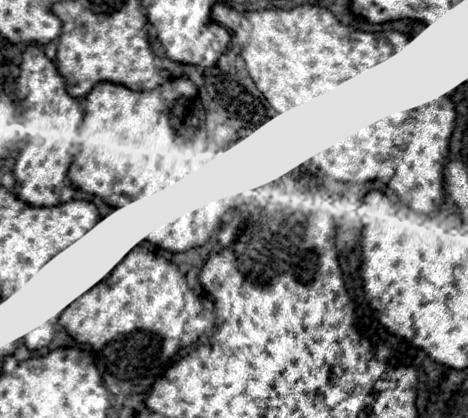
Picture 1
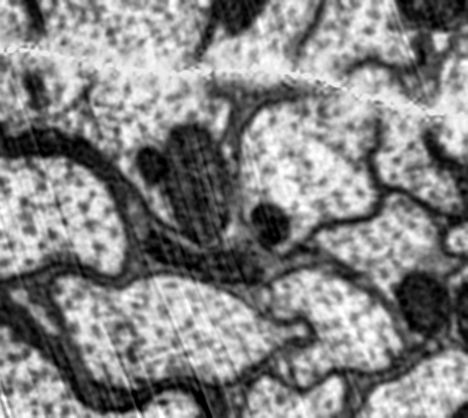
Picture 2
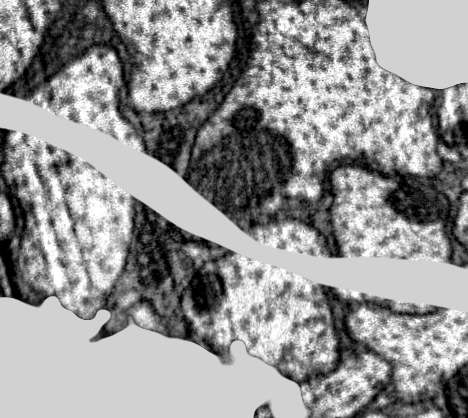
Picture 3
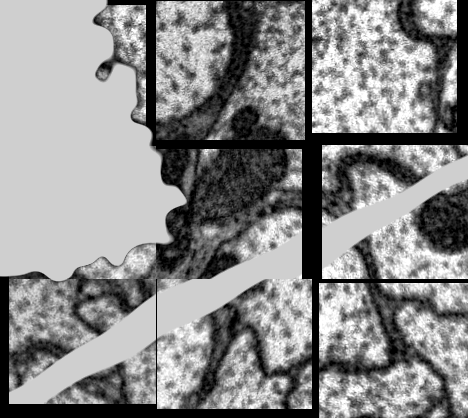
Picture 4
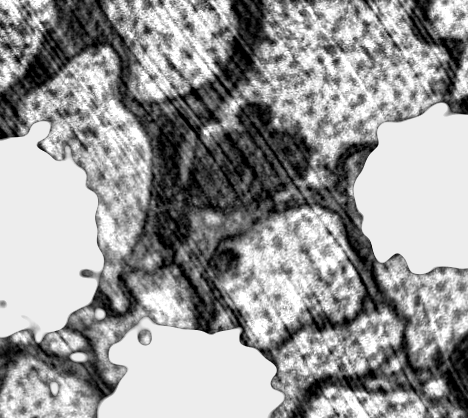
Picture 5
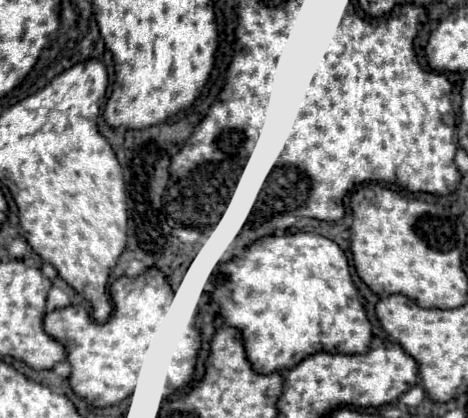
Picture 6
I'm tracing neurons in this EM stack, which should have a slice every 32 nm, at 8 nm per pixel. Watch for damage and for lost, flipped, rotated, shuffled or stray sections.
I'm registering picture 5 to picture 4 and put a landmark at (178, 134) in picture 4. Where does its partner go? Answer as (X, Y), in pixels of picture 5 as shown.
(170, 115)

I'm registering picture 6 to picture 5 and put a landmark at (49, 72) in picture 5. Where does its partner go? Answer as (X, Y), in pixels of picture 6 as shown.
(33, 88)

